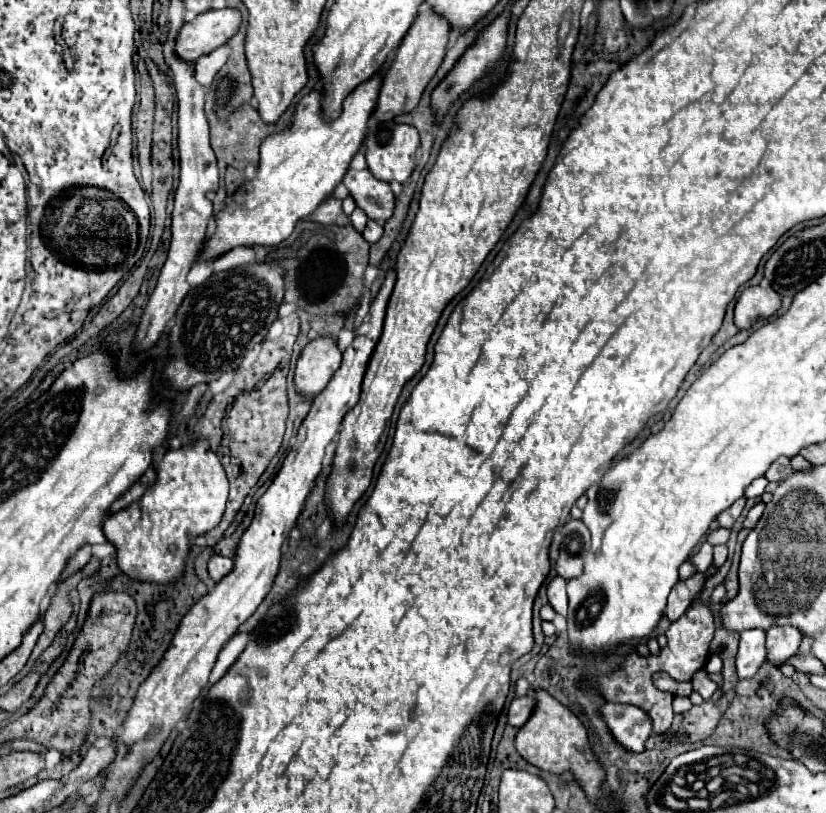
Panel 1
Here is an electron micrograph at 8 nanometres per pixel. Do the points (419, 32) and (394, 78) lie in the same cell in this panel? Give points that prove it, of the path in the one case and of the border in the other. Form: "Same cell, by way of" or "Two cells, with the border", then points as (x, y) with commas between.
Same cell, by way of (404, 55)

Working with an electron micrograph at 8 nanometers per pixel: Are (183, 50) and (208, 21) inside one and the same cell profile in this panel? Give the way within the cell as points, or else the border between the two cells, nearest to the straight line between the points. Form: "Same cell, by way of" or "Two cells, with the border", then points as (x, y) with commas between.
Same cell, by way of (182, 49)

